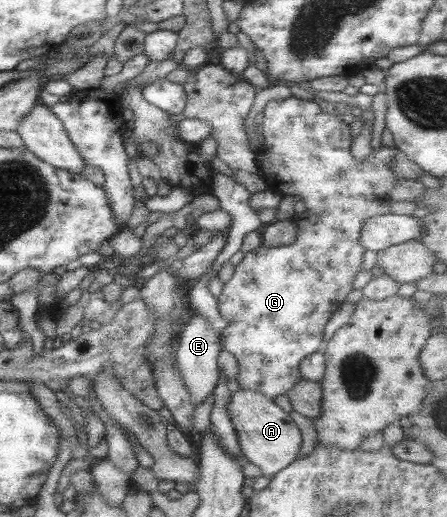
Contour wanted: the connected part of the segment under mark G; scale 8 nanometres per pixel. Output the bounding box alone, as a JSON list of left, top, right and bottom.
[218,96,398,401]

